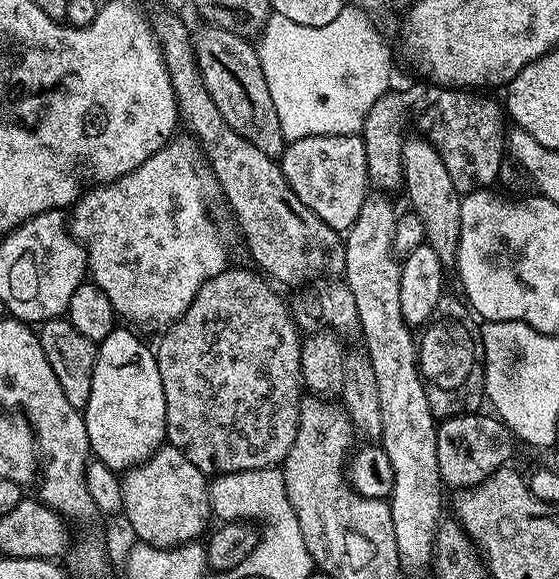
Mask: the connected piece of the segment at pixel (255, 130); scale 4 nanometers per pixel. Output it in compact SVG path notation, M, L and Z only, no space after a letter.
M206 26L203 29L192 40L194 57L198 60L204 86L208 94L212 94L212 102L216 102L216 110L220 110L226 125L252 142L260 154L270 160L278 160L286 151L288 141L284 130L280 130L280 118L276 114L272 94L268 94L268 82L264 78L257 47L249 39L223 28Z

